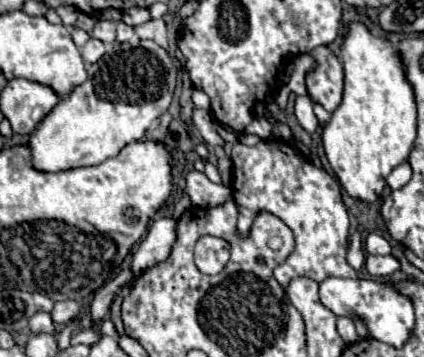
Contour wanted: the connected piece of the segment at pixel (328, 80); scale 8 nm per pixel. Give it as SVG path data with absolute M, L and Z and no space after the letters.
M326 46L314 50L312 56L316 58L318 68L306 76L308 94L314 102L320 102L328 112L332 112L342 102L344 88L342 64Z

